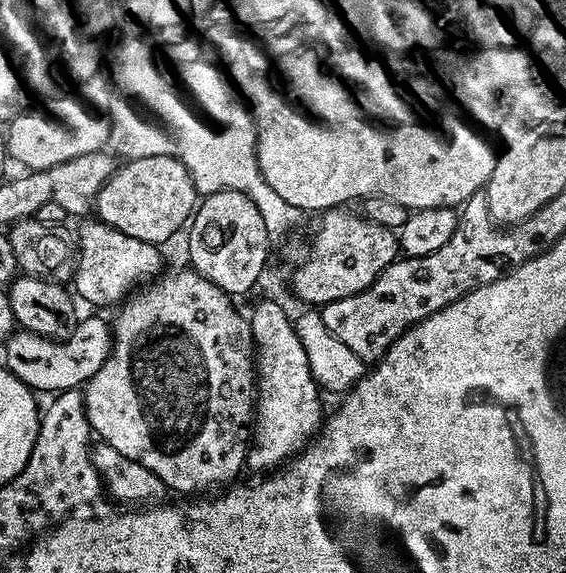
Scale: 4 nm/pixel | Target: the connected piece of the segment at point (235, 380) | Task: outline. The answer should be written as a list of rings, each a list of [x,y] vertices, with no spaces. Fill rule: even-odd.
[[[164,271],[154,280],[144,283],[138,290],[132,291],[118,305],[117,311],[119,313],[115,316],[115,322],[113,320],[110,325],[113,337],[111,352],[108,354],[106,362],[93,374],[82,389],[83,408],[87,412],[87,420],[91,424],[92,433],[102,443],[113,446],[113,450],[121,450],[121,454],[125,454],[125,458],[133,458],[133,462],[141,462],[141,466],[145,466],[145,470],[153,470],[153,474],[157,474],[157,478],[161,478],[161,482],[167,485],[172,493],[203,494],[211,490],[206,490],[206,488],[211,488],[214,484],[230,485],[236,479],[234,476],[239,471],[244,471],[249,441],[253,431],[253,413],[257,399],[257,365],[253,359],[251,325],[248,317],[244,313],[242,316],[231,305],[233,300],[228,293],[221,291],[217,285],[206,280],[199,272],[186,271]]]

